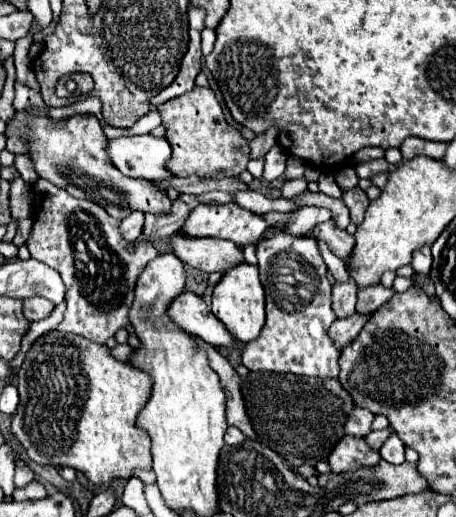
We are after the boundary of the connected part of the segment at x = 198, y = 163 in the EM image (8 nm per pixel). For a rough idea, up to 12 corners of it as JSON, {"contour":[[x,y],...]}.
{"contour":[[209,87],[157,107],[177,177],[237,177],[249,141]]}

